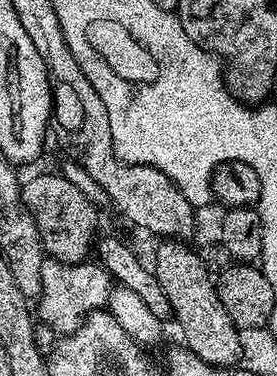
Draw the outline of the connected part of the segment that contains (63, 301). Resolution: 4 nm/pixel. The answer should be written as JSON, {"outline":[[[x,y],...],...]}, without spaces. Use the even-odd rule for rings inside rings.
{"outline":[[[50,258],[44,259],[43,269],[41,270],[41,282],[43,283],[43,291],[40,292],[37,297],[37,303],[39,303],[37,316],[40,321],[43,319],[53,331],[59,332],[55,334],[70,334],[77,326],[83,324],[83,319],[86,318],[90,312],[106,309],[107,299],[113,287],[113,281],[111,277],[108,276],[107,269],[98,262],[66,264],[61,260],[53,260]]]}

